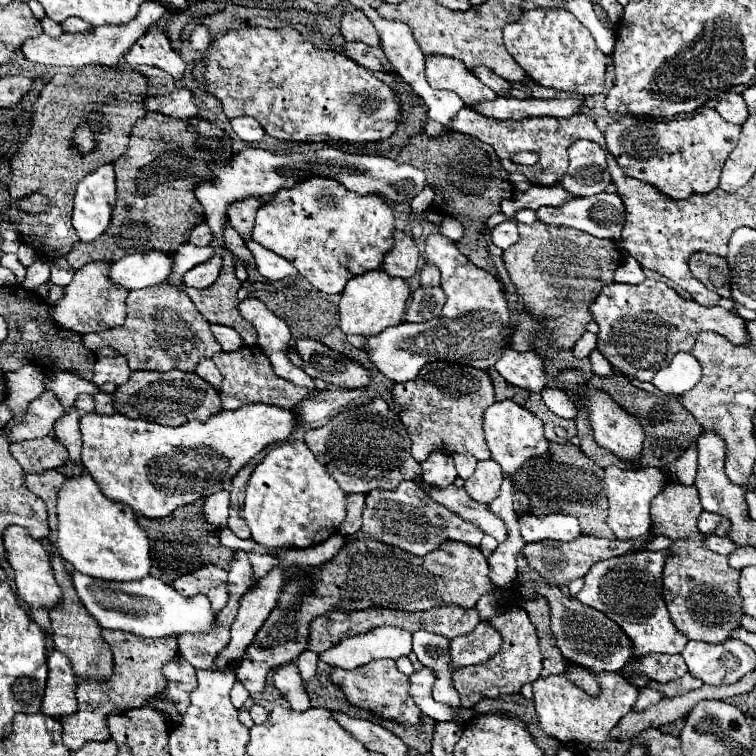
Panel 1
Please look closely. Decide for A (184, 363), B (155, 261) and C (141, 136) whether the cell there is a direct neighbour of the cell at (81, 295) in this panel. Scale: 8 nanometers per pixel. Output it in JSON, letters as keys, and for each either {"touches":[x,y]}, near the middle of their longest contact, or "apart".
{"A":{"touches":[112,327]},"B":{"touches":[110,281]},"C":{"touches":[93,261]}}

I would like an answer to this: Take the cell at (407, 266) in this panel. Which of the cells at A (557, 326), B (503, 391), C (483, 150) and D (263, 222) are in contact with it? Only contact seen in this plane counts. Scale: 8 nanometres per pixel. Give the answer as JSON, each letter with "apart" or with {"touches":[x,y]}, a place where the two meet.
{"A":"apart","B":"apart","C":"apart","D":{"touches":[388,251]}}

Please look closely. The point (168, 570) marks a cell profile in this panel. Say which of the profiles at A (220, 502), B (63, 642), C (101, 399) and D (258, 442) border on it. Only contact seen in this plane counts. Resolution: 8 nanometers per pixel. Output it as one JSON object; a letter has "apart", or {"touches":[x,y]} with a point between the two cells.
{"A":{"touches":[206,519]},"B":"apart","C":"apart","D":{"touches":[170,513]}}

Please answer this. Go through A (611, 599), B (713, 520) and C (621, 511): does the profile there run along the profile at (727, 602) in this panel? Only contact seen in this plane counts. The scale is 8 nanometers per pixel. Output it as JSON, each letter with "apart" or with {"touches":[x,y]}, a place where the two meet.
{"A":{"touches":[665,602]},"B":{"touches":[697,526]},"C":{"touches":[650,507]}}

